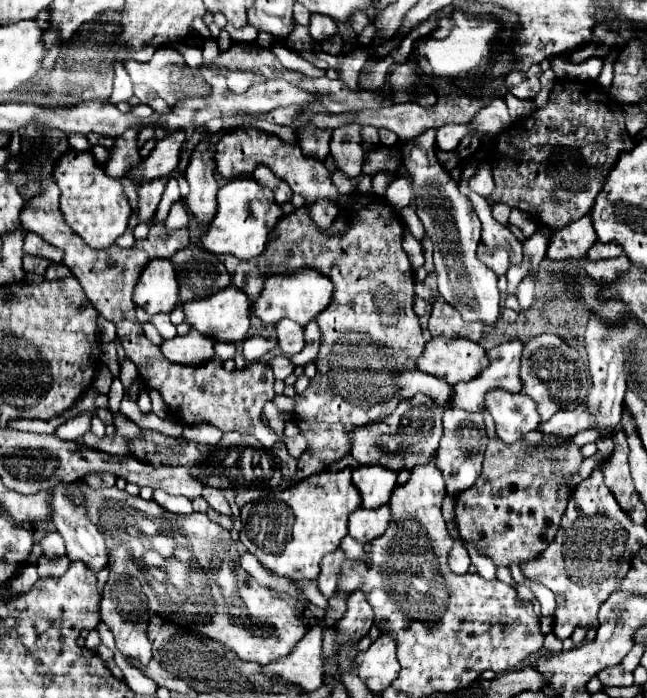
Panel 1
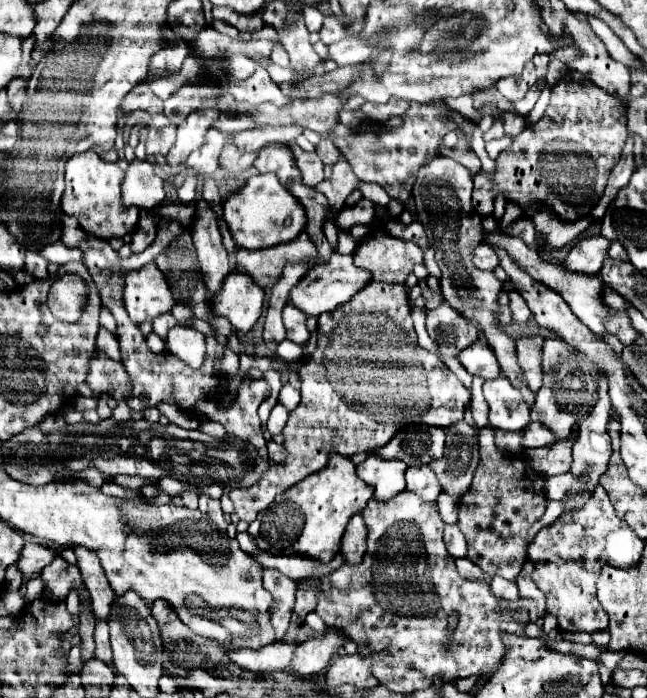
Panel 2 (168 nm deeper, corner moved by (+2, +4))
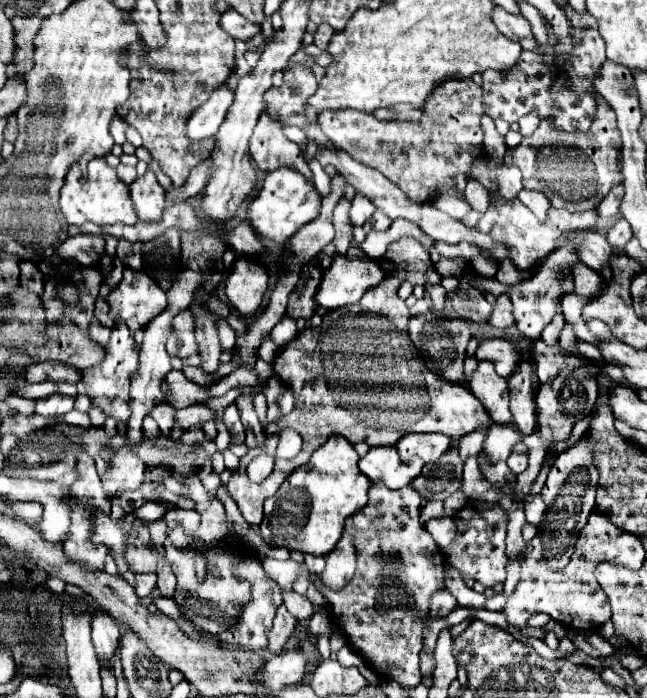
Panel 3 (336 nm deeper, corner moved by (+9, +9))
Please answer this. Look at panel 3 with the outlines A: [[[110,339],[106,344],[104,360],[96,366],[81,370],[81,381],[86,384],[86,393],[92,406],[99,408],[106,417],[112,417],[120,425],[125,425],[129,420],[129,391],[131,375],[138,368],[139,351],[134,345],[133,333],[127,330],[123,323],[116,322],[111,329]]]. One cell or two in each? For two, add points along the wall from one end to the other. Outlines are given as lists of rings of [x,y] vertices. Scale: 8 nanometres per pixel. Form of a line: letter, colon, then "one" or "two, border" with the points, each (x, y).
A: one

